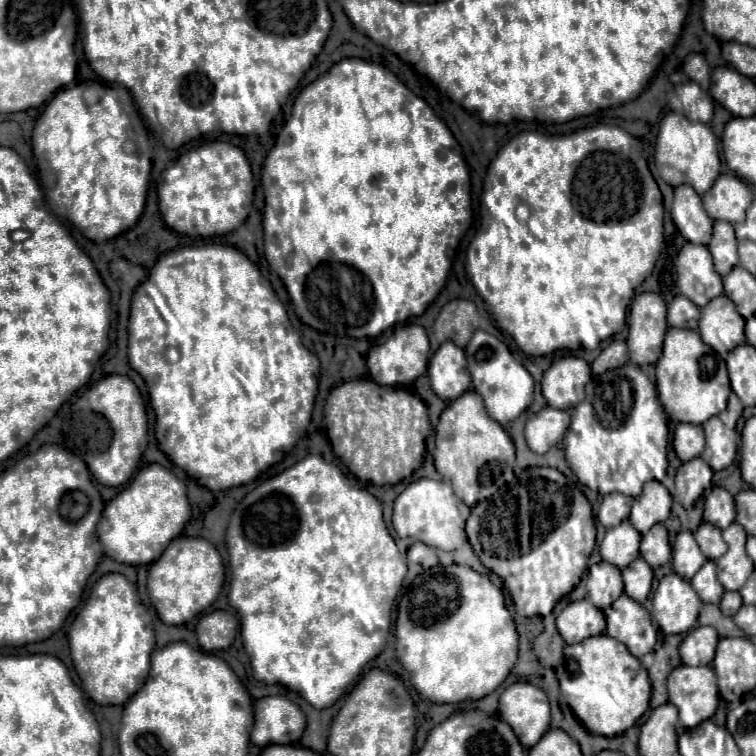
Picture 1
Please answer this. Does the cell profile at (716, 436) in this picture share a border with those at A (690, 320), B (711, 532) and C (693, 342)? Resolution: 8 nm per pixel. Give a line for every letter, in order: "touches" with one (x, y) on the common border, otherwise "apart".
A: apart
B: apart
C: touches (709, 419)

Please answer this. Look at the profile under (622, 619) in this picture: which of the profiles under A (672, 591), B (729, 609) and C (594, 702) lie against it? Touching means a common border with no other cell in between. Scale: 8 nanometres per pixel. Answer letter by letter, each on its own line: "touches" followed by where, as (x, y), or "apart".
A: touches (653, 621)
B: apart
C: touches (624, 645)

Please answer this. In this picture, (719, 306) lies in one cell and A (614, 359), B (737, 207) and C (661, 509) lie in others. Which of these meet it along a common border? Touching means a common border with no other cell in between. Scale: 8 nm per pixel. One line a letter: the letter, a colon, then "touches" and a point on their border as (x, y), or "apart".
A: apart
B: apart
C: apart

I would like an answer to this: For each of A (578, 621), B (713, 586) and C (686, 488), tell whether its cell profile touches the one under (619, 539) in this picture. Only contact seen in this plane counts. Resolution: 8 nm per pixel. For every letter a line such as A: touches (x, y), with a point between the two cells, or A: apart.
A: apart
B: apart
C: apart

